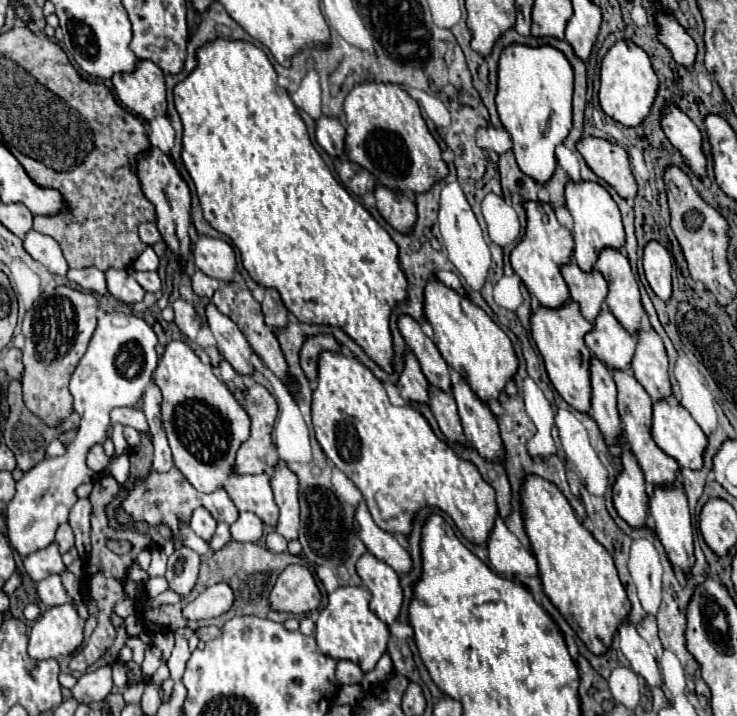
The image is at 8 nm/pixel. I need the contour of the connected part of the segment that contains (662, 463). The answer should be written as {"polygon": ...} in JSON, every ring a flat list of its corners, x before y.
{"polygon":[[624,370,624,372,614,372,614,380,616,380,616,386,618,386,618,412,622,414,622,428,624,428,624,436,630,444,630,450,632,454,636,456,642,472,644,472,644,478,648,484,652,486,672,486,676,484,676,474,680,472,680,466,678,462,674,462,674,458,670,458,668,454,664,454,652,434,650,434,650,418,652,418,652,400,650,396,646,394,646,390,640,386,640,382,634,378,634,374,630,370]]}

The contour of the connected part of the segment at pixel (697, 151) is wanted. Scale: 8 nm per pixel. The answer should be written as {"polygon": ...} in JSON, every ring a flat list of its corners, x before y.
{"polygon":[[666,104,662,114,662,130,670,144,682,154,688,168,700,178,706,178,706,154,702,152,702,134,696,124,676,106]]}

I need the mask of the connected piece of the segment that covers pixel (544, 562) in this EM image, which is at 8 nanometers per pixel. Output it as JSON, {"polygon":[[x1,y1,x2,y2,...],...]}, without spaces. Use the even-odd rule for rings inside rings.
{"polygon":[[526,474,526,478,522,478,520,504,524,528,530,538,532,554,538,562,546,596,594,654,606,652,618,626,630,612,630,602,612,556,578,522,570,502,552,482,546,482,536,474]]}

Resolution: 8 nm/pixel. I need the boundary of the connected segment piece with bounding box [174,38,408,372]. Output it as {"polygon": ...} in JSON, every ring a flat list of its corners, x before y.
{"polygon":[[216,38,216,40,206,42,204,46,200,46,196,50,196,68,182,82,178,82,174,86,174,104,176,104,178,116,180,116,182,126,184,126,182,160,184,160,184,166,188,170,194,186,196,186,196,194,200,198,204,218,210,222,212,228,216,228,218,232,224,232,232,240,232,244,240,250,242,264,248,270,248,274,252,276,252,280,266,286,266,288,278,290,284,306,300,322,306,322,306,324,330,324,330,326,342,328,352,340,356,340,364,348,364,352,378,366,382,366,386,372,392,372,394,352,392,352,392,336,390,336,390,328,388,328,388,318,390,318,392,308,406,298,406,286,408,286,406,276,404,276,404,272,400,268,400,262,398,262,398,246,390,238,390,234,372,218,372,214,360,202,356,202,344,190,344,186,340,186,336,182,336,178,328,170,326,162,322,160,322,156,312,146,312,142,308,138,306,124,300,118,298,108,290,100,290,94,286,92,286,88,282,88,278,84,278,74,276,74,274,66,270,64,268,56,260,48,256,48,252,42,246,42,246,40]]}

